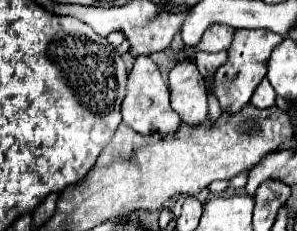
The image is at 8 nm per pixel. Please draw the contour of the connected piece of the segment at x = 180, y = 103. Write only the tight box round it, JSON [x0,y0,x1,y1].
[169,60,207,126]

